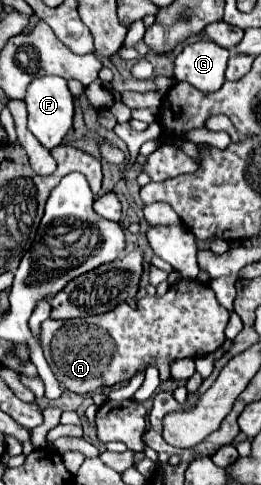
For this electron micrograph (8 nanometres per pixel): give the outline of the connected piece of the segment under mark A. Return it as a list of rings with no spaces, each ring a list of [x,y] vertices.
[[[180,279],[178,283],[170,285],[168,293],[162,297],[144,297],[138,299],[136,309],[128,307],[128,303],[120,303],[112,311],[104,315],[94,315],[94,317],[84,317],[84,319],[46,319],[42,323],[42,349],[44,357],[56,375],[56,379],[62,383],[66,391],[74,393],[90,393],[102,387],[112,387],[116,383],[128,381],[134,377],[134,373],[140,369],[140,365],[148,365],[152,359],[160,363],[160,377],[168,379],[170,373],[170,363],[174,359],[182,357],[204,357],[206,353],[214,353],[216,349],[222,347],[226,341],[224,329],[228,323],[228,311],[216,301],[214,291],[200,281],[190,281],[190,279]]]

